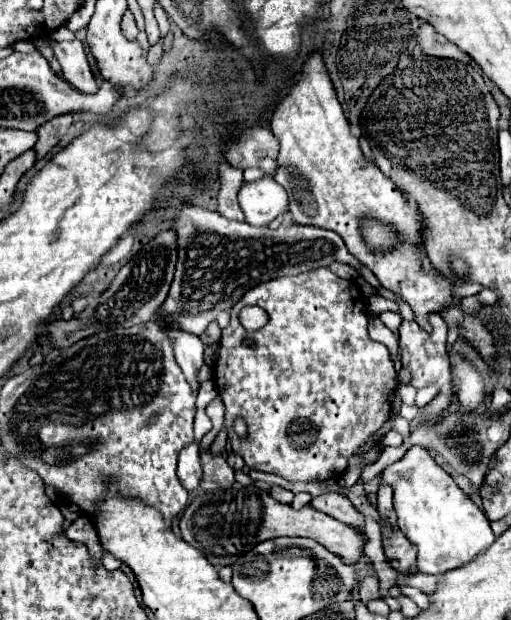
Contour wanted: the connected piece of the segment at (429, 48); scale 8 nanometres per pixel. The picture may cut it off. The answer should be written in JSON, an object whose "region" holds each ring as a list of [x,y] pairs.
{"region":[[[422,23],[418,29],[418,43],[422,47],[422,51],[426,55],[434,55],[434,57],[448,57],[448,59],[456,59],[456,61],[472,61],[466,53],[462,53],[454,43],[446,41],[446,37],[438,35],[432,25]]]}

